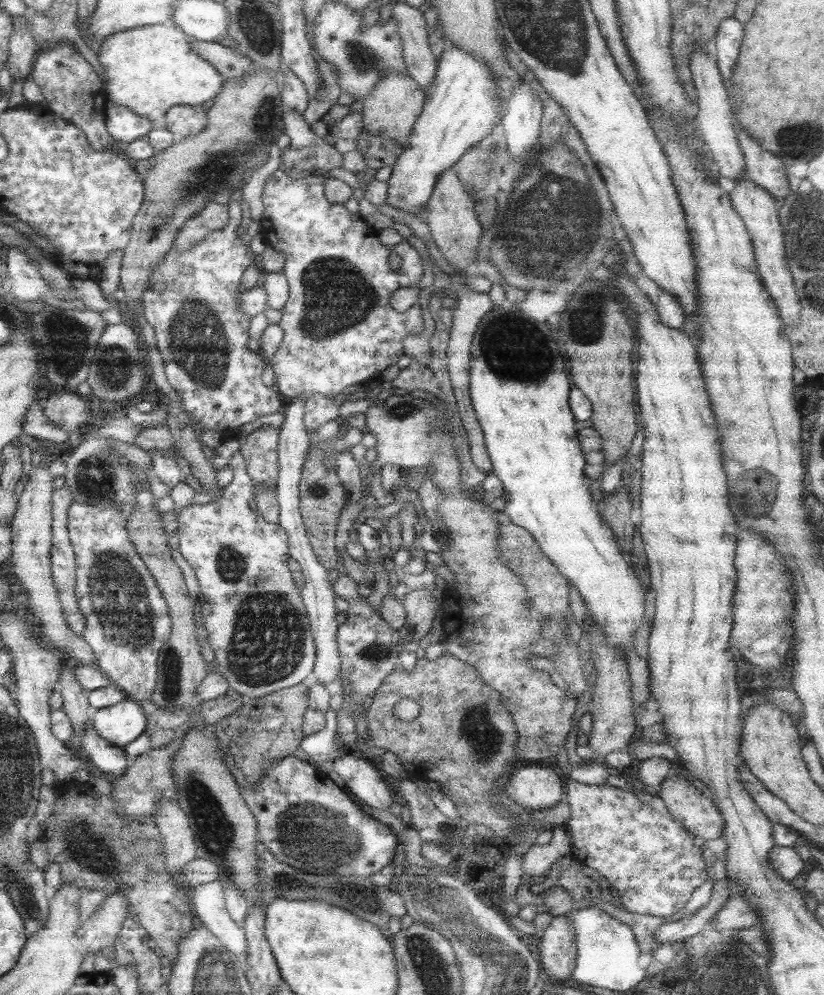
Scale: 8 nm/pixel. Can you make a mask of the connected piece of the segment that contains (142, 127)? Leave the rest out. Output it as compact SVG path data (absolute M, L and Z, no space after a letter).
M107 101L105 104L105 123L111 138L111 146L123 144L124 146L140 137L146 136L152 129L152 123L142 118L134 111Z

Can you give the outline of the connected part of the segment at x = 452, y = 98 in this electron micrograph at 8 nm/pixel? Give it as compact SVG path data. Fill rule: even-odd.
M446 41L444 52L438 59L436 76L434 83L429 85L430 89L426 92L426 100L420 116L414 123L414 128L408 136L408 146L402 149L398 160L393 166L391 176L387 182L386 204L404 212L418 211L420 207L427 205L432 196L434 185L438 177L444 174L446 169L455 166L456 161L466 153L468 148L479 143L483 139L489 139L492 130L499 124L502 116L503 102L498 99L496 75L492 69L474 53L462 51L454 43Z

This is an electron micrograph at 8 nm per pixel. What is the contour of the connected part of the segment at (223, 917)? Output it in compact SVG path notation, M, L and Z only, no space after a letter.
M222 880L206 882L196 886L191 899L191 910L196 921L204 924L221 946L232 956L246 959L246 937L244 930L234 924L225 910Z

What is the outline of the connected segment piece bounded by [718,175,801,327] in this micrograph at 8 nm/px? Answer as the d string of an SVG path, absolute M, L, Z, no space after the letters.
M746 175L740 179L728 179L719 177L719 186L730 196L732 208L742 218L746 232L750 234L750 240L754 244L754 260L756 260L757 276L764 286L770 299L777 307L780 319L784 325L792 327L800 323L800 302L795 292L793 277L791 276L788 260L786 260L786 248L784 246L784 232L779 219L779 208L772 193L756 185Z

